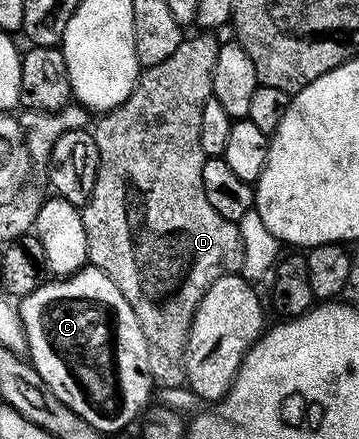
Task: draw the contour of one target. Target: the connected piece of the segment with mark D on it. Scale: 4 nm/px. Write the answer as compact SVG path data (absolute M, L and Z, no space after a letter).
M206 31L199 32L197 35L199 37L187 36L182 40L180 47L176 47L176 51L172 51L172 55L168 55L168 59L164 59L164 63L145 66L139 72L138 82L132 95L128 95L128 99L124 99L122 105L117 105L115 109L103 112L99 116L102 118L99 119L98 126L96 126L96 121L92 129L98 148L96 183L92 187L92 195L86 200L85 205L81 206L84 235L88 243L86 255L89 264L104 271L104 275L108 275L108 279L112 279L112 283L116 283L116 287L120 287L120 295L124 295L124 299L128 299L128 307L132 307L132 311L136 311L136 319L144 331L144 339L150 345L150 372L155 382L164 388L176 388L186 381L186 372L179 365L188 339L188 331L192 327L192 319L200 299L204 299L208 287L212 287L212 283L224 274L241 274L244 263L244 243L241 239L239 226L233 221L224 219L224 215L217 213L212 208L212 203L208 203L208 195L204 195L202 168L207 157L202 154L200 147L200 114L204 112L204 103L212 95L210 91L212 67L216 67L216 51L220 41L219 38L214 38L217 36Z

